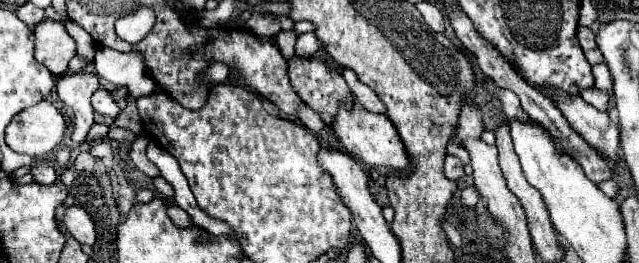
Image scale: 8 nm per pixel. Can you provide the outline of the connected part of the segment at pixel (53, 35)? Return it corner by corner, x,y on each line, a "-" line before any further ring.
46,19
34,27
34,35
34,57
54,75
64,75
68,71
68,61
76,55
76,41
68,35
64,23

